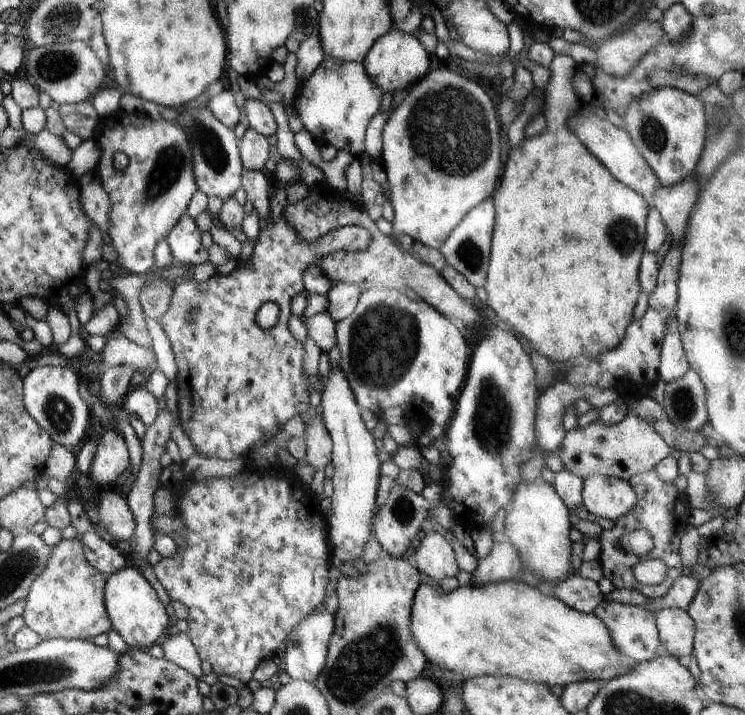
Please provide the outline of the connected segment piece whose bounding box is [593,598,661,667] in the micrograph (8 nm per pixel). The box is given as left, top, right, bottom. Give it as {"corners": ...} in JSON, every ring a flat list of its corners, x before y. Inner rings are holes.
{"corners":[[603,598,593,613,608,627,613,643,619,648,627,665,632,667,639,662,646,663,661,653,657,624,650,610,638,605,607,601]]}

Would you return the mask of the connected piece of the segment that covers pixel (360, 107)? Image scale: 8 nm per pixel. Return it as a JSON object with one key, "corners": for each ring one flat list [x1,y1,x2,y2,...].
{"corners":[[325,57,314,74,298,86,292,102,315,143,335,146,358,158,365,151,368,123,382,111,387,99,383,90,370,80,363,63]]}

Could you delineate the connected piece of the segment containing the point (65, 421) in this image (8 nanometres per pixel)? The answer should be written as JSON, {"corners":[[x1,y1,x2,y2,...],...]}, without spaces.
{"corners":[[44,365,23,378,23,401,28,414,43,428,54,444,77,451,90,434,90,410,78,393,79,377,71,367]]}

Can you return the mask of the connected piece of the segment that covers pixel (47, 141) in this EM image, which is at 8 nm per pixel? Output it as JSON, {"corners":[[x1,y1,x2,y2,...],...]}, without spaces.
{"corners":[[46,128,37,135,27,134,20,143,29,149,39,150,44,158,57,167,65,167,73,157,73,150,64,142,64,139,52,134]]}

